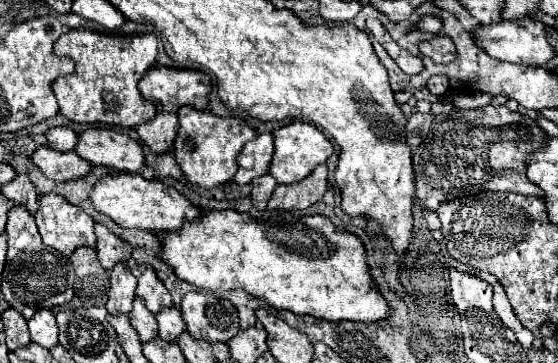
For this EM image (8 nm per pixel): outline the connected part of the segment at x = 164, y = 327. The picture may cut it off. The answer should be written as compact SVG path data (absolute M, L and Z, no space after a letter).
M165 308L157 316L159 322L159 338L165 342L177 342L177 338L185 332L183 316L177 308Z

